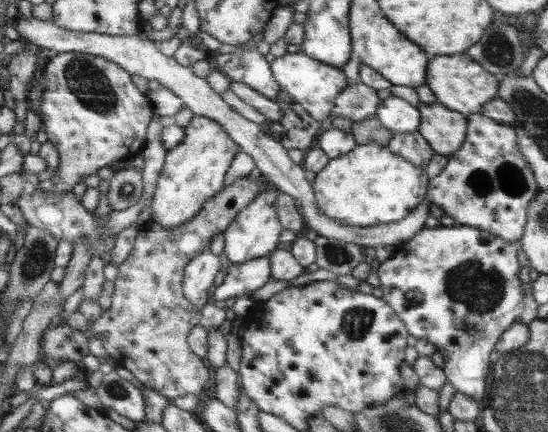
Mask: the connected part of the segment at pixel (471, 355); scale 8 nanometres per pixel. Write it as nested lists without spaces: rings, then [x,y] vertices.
[[[465,226],[421,227],[401,248],[382,260],[376,272],[383,300],[403,321],[406,332],[416,340],[426,340],[443,357],[442,371],[446,381],[457,392],[470,396],[478,406],[483,406],[491,363],[489,352],[499,336],[513,321],[518,320],[523,308],[523,286],[517,274],[516,243],[489,235],[483,230]]]

